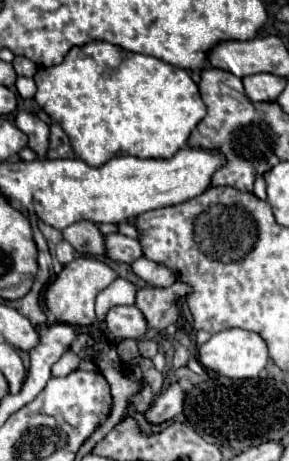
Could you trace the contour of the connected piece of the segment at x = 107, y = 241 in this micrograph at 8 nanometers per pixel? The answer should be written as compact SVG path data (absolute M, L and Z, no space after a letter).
M110 233L104 235L104 247L106 247L106 257L112 261L122 261L122 263L132 263L138 257L142 257L142 247L136 239L124 237L120 233Z

